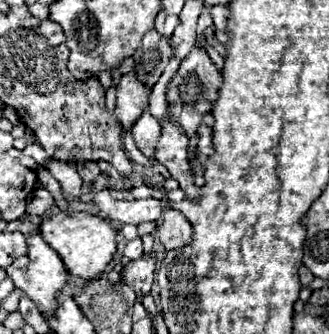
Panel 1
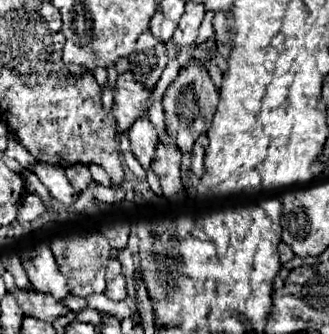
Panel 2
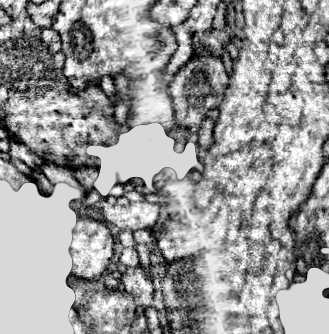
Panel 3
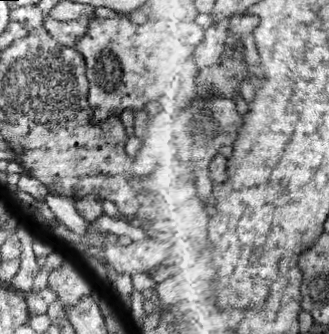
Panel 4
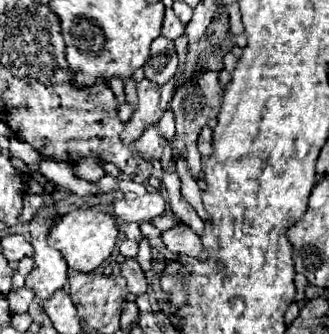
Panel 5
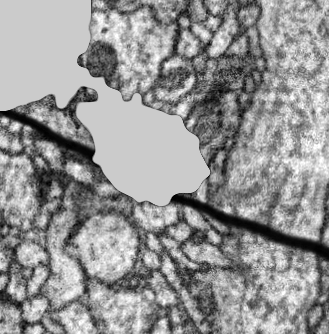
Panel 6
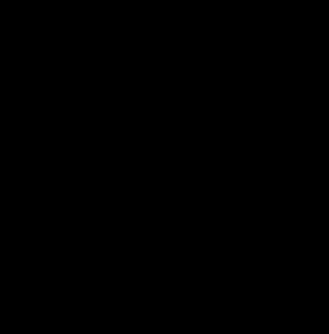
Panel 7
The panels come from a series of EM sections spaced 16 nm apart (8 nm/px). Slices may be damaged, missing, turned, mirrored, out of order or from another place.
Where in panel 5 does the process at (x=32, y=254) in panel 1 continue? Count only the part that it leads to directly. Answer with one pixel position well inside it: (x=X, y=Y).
(x=50, y=275)

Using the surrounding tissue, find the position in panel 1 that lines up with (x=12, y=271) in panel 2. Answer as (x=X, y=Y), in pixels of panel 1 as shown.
(x=31, y=323)

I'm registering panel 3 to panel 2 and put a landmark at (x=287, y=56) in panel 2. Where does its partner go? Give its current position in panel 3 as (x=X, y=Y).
(x=287, y=49)

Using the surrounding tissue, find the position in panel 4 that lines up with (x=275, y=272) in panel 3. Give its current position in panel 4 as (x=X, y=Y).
(x=278, y=309)

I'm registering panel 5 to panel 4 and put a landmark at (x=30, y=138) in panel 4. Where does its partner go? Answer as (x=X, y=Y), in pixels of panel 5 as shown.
(x=11, y=92)

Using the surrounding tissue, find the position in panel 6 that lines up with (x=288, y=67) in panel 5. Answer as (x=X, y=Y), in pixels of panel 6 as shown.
(x=302, y=91)

